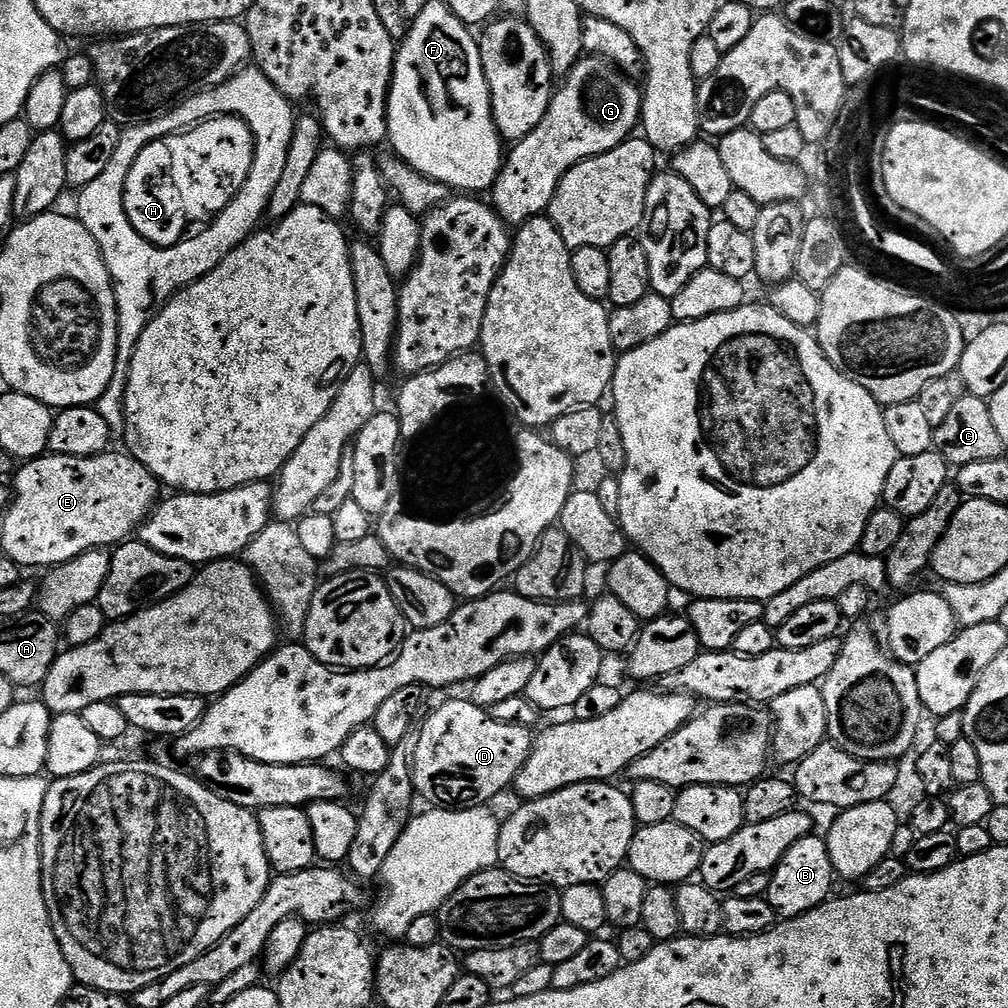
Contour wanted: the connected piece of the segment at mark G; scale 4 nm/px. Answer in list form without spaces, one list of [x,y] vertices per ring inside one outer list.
[[[585,55],[584,59],[578,62],[578,66],[574,66],[572,73],[563,77],[561,84],[564,85],[561,88],[559,85],[553,91],[552,101],[542,122],[538,122],[538,126],[534,126],[534,130],[530,130],[526,138],[515,141],[511,145],[498,178],[490,189],[490,203],[505,224],[519,226],[525,224],[530,218],[545,215],[558,190],[558,182],[562,182],[564,175],[573,166],[614,150],[635,133],[632,131],[637,131],[644,97],[641,85],[635,84],[632,79],[631,75],[621,72],[611,61],[604,60],[601,56],[590,55]]]

